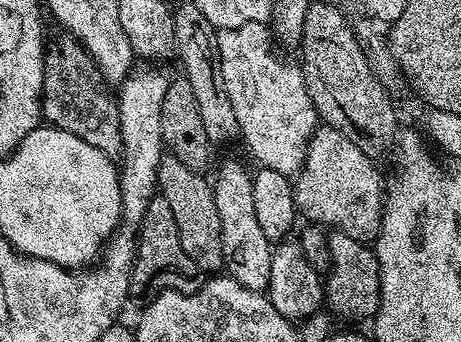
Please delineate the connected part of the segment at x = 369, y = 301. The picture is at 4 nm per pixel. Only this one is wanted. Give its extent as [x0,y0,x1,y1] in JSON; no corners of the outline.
[326,231,380,325]

